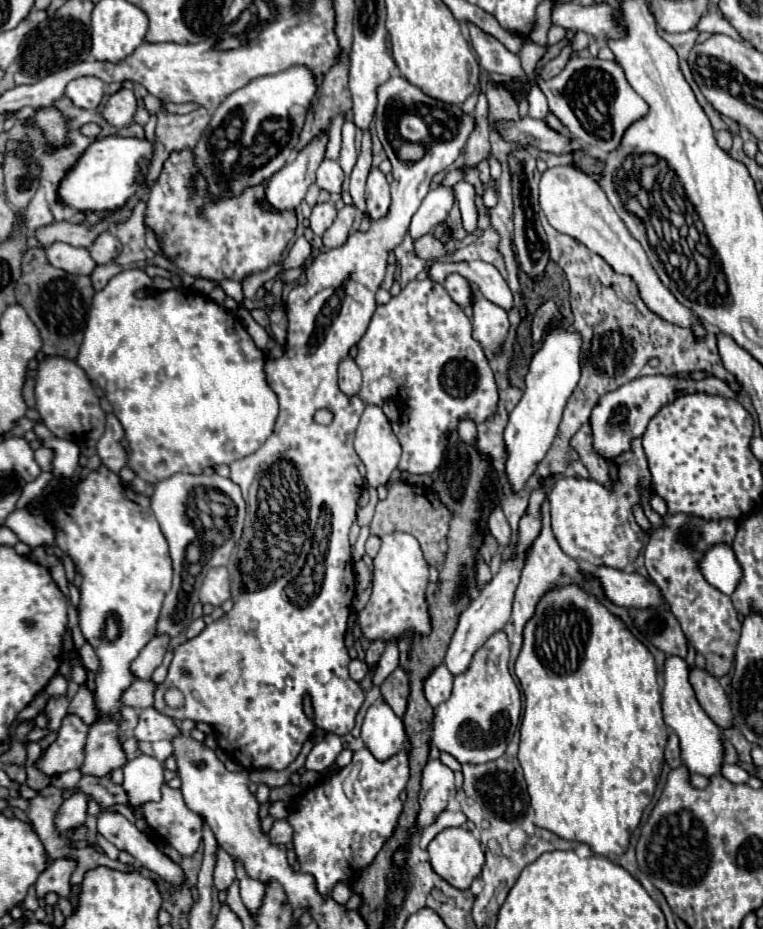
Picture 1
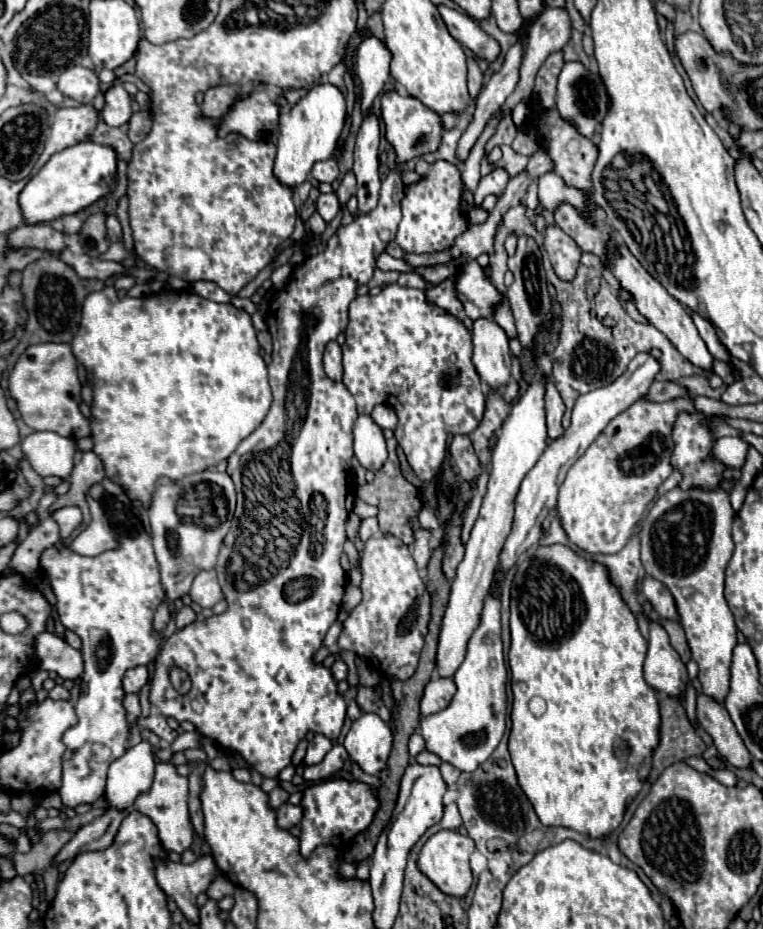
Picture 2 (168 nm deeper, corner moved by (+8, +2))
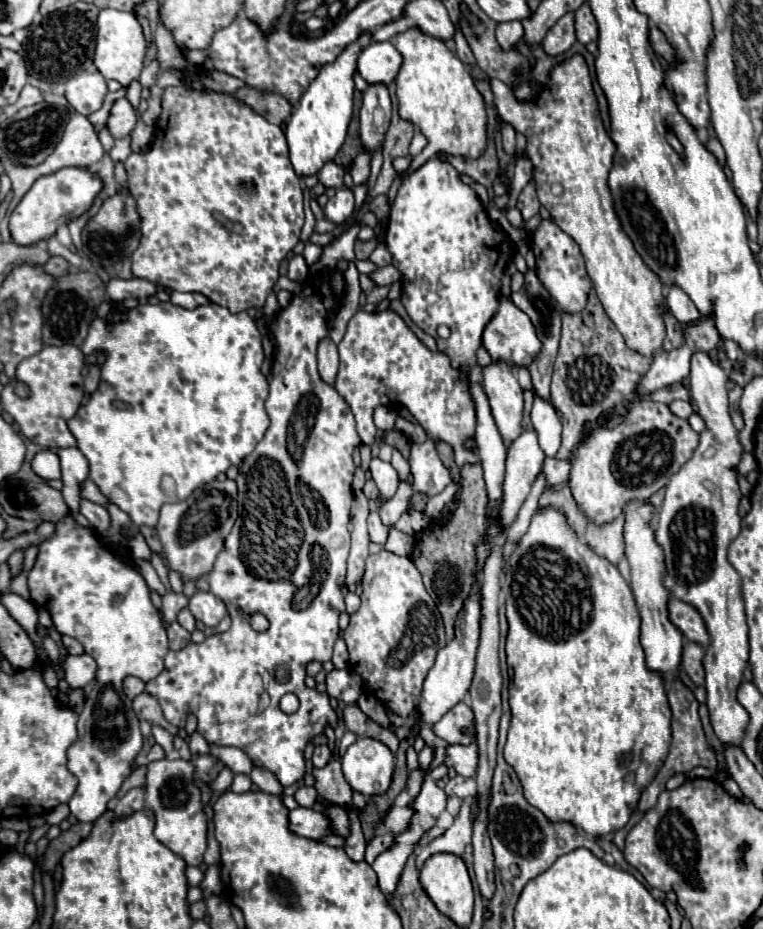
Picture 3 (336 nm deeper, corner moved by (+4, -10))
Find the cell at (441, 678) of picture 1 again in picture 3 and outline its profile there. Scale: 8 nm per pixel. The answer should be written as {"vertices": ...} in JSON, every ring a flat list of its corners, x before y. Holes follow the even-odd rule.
{"vertices":[[457,703,441,717,441,721,433,725,433,731,437,737,445,739,451,745,469,745,469,741,475,741,471,707,467,707,465,703]]}

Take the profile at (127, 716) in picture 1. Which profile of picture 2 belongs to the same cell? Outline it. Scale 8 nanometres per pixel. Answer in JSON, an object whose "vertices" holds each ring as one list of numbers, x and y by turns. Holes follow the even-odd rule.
{"vertices":[[125,695,123,707,125,707,129,723,133,723,141,715,141,705,139,705,139,697,137,695]]}

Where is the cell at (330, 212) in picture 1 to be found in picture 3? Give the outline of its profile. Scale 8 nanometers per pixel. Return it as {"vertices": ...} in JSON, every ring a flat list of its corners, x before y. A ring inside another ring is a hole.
{"vertices":[[341,187,337,189,337,193,327,201,325,205,325,219,329,219,331,223,343,223,349,219,349,215,355,209,355,197,353,191,349,187]]}

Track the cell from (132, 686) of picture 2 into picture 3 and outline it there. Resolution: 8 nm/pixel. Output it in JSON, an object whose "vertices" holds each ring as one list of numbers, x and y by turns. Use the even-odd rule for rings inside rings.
{"vertices":[[125,677,123,689,125,689,125,695,127,695,129,699,133,699,133,697,137,697,139,693,145,691,145,683,143,683,141,679,137,679,137,677]]}

